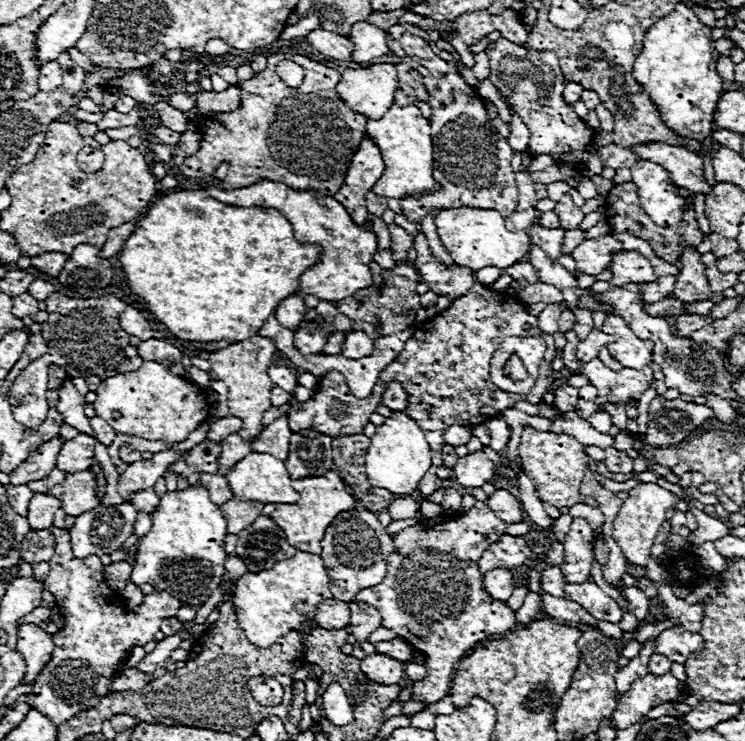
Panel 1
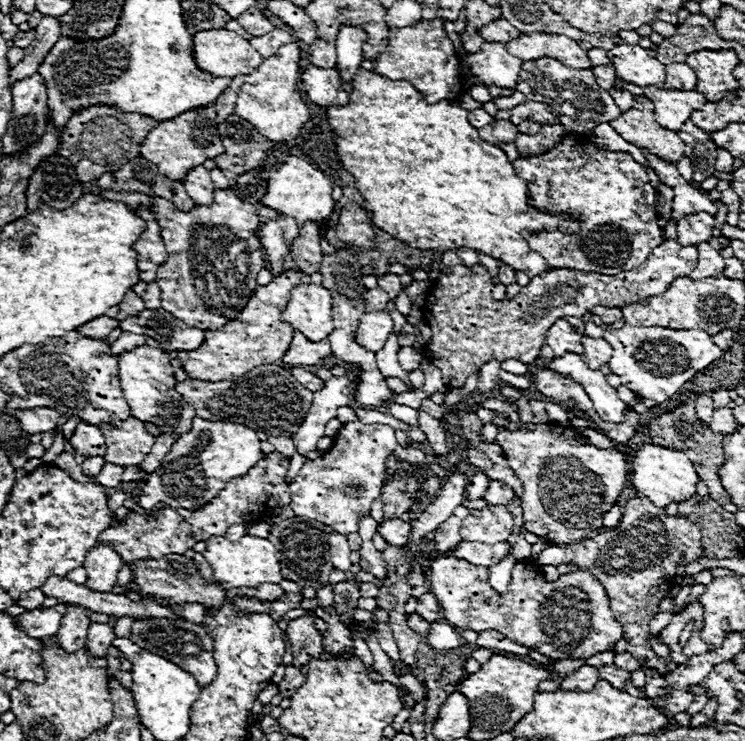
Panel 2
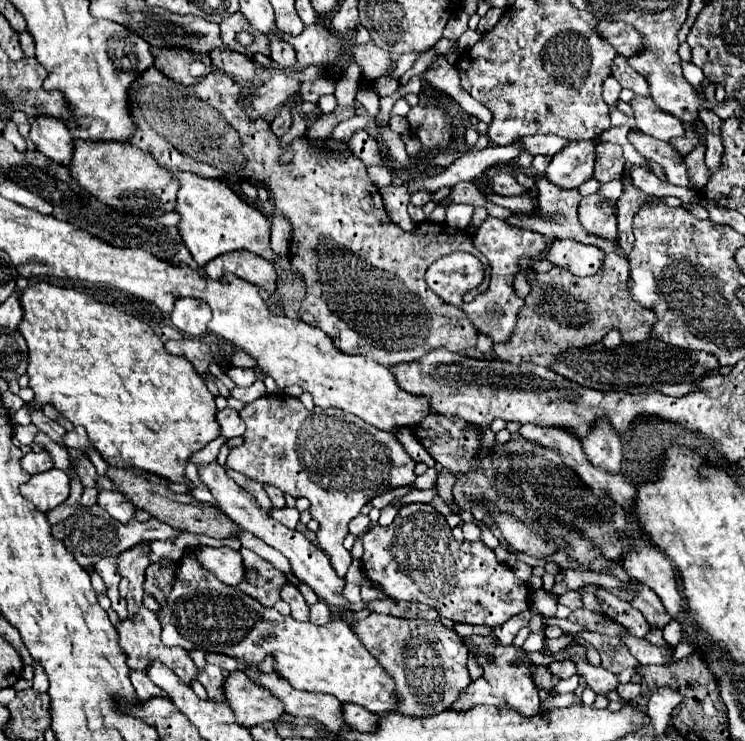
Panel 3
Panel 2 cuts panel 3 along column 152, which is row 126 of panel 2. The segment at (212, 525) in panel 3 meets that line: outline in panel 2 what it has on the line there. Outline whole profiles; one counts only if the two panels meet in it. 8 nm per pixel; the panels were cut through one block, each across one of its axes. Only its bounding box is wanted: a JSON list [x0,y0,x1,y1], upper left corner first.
[478,120,518,144]

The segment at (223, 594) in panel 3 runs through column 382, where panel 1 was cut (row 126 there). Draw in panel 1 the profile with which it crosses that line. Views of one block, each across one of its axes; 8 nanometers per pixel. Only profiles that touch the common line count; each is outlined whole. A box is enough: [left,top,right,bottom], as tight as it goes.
[632,2,722,140]

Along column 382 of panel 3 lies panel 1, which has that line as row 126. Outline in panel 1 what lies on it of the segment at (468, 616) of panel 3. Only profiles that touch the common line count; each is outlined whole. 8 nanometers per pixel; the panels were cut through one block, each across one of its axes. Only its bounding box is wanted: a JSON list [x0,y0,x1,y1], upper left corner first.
[486,38,594,168]

